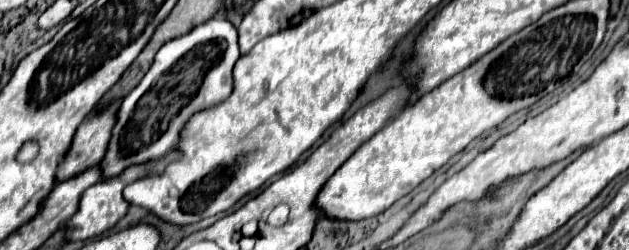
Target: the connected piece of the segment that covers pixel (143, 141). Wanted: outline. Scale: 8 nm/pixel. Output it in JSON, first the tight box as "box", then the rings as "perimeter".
{"box":[104,19,240,177],"perimeter":[[[210,19],[194,31],[164,43],[144,79],[122,99],[118,121],[104,155],[106,177],[118,175],[130,163],[162,157],[176,149],[182,139],[182,125],[198,111],[216,107],[230,97],[234,79],[232,69],[240,57],[236,27],[226,19]]]}

